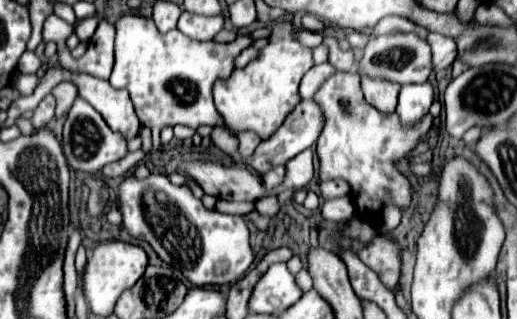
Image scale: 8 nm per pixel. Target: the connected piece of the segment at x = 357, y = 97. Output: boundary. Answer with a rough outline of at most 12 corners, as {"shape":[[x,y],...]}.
{"shape":[[360,75],[316,91],[320,181],[346,179],[358,213],[410,205],[396,163],[430,131],[400,131]]}

